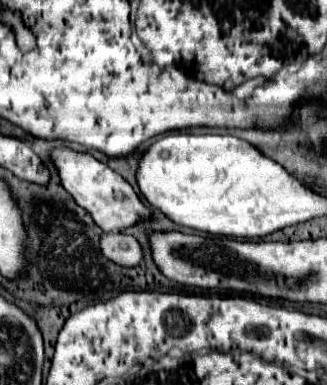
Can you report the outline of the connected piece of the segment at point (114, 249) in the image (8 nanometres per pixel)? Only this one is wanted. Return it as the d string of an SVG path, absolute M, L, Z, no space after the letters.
M125 233L103 235L101 253L123 267L137 267L143 261L143 247L137 243L135 237Z

